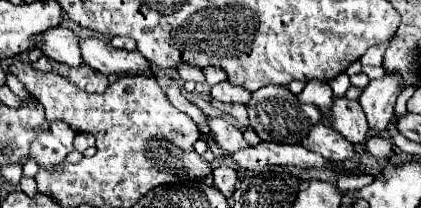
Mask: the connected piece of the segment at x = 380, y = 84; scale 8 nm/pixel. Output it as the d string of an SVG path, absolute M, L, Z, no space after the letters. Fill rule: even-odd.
M385 71L381 79L369 81L363 89L359 103L367 115L367 123L371 131L385 131L387 121L393 117L395 99L403 91L403 77L399 71Z

